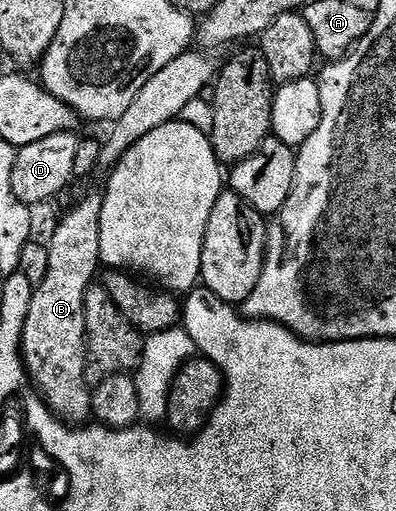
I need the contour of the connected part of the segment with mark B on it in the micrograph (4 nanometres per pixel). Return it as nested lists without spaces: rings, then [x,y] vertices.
[[[102,194],[87,195],[59,224],[55,227],[51,239],[47,243],[49,249],[49,269],[45,273],[45,281],[35,287],[29,305],[29,313],[25,317],[23,345],[21,354],[23,366],[30,382],[35,382],[38,394],[56,419],[62,419],[68,425],[83,425],[92,418],[92,388],[85,377],[87,368],[87,330],[85,329],[85,293],[96,282],[95,270],[100,270],[99,254],[101,253],[101,205]]]

